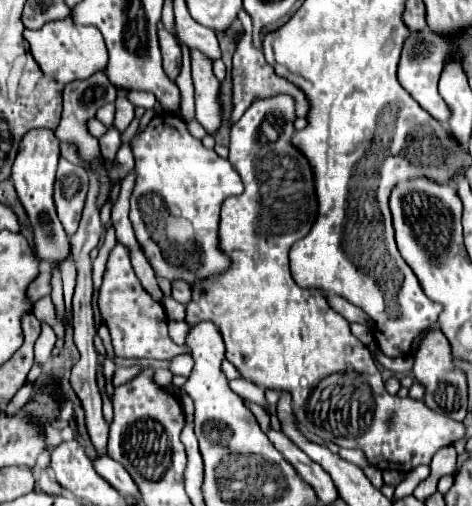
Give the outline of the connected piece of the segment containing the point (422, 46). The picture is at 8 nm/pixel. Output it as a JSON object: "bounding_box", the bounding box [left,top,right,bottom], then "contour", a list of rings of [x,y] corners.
{"bounding_box":[398,29,452,123],"contour":[[[428,29],[424,33],[410,33],[410,37],[404,43],[400,65],[398,65],[400,85],[414,97],[414,101],[424,111],[428,111],[440,123],[448,121],[448,105],[438,93],[438,79],[440,79],[440,69],[444,67],[444,61],[448,59],[450,51],[452,51],[452,39],[436,37]]]}

